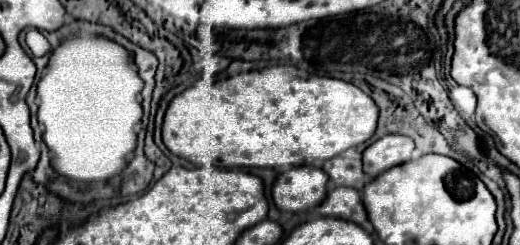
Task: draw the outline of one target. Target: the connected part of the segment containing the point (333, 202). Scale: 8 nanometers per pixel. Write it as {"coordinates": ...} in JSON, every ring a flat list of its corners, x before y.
{"coordinates":[[336,187,332,189,322,205,316,207,316,211,324,217,338,217,346,221,354,221,358,225,364,225,368,221,366,209,362,205,362,197,352,187]]}

